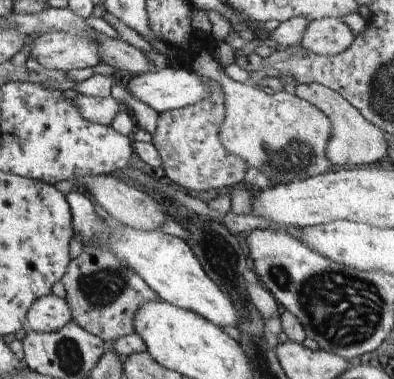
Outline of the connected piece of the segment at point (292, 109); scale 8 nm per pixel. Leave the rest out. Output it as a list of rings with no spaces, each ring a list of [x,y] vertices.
[[[205,48],[193,58],[190,68],[201,77],[209,78],[222,86],[225,116],[218,138],[226,152],[246,162],[247,170],[260,170],[270,178],[271,185],[276,186],[304,180],[333,169],[324,150],[332,134],[332,122],[314,104],[295,94],[288,94],[286,90],[266,94],[259,86],[231,80]]]

